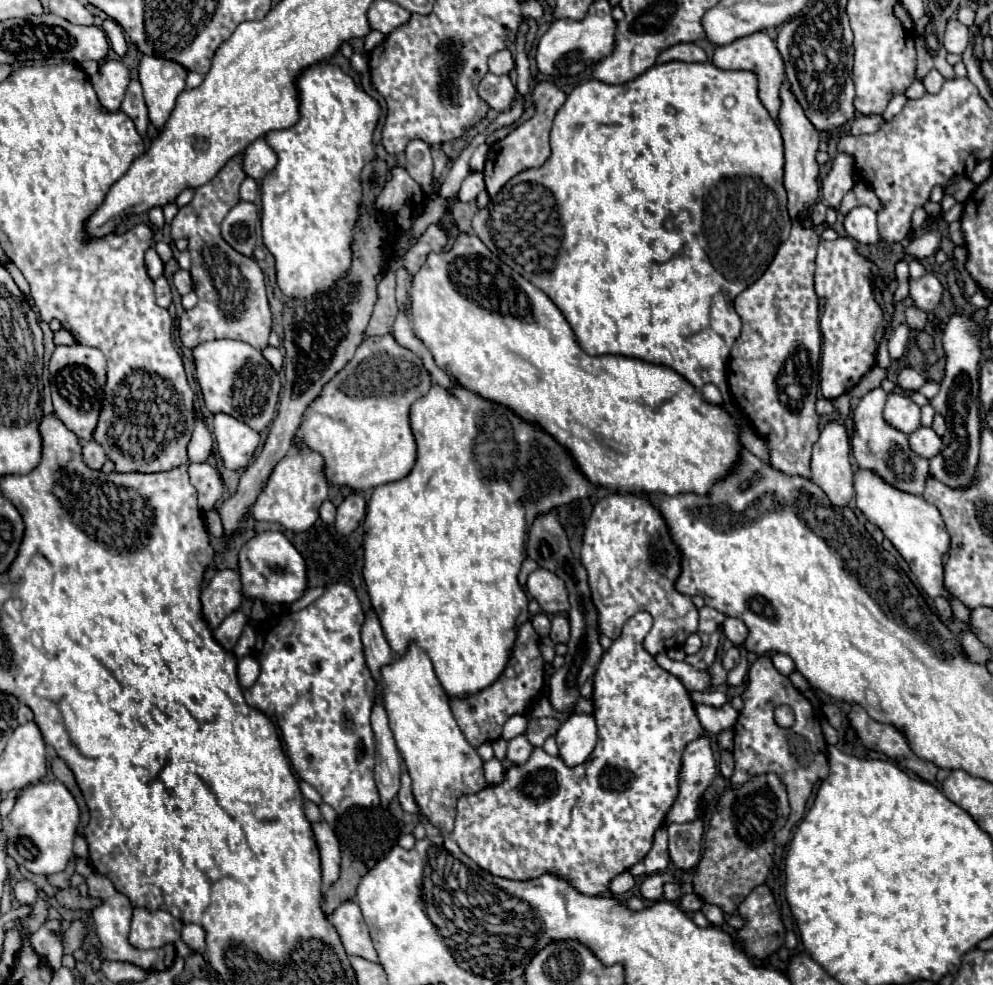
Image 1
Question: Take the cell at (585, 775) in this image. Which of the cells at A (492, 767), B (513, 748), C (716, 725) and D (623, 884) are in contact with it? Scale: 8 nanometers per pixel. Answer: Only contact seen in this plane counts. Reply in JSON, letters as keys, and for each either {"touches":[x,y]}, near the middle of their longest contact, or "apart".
{"A":{"touches":[500,780]},"B":{"touches":[526,760]},"C":{"touches":[698,718]},"D":{"touches":[615,877]}}

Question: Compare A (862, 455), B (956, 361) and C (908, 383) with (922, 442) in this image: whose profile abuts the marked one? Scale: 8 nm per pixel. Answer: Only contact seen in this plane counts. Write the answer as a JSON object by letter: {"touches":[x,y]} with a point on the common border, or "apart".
{"A":{"touches":[914,452]},"B":{"touches":[939,451]},"C":"apart"}

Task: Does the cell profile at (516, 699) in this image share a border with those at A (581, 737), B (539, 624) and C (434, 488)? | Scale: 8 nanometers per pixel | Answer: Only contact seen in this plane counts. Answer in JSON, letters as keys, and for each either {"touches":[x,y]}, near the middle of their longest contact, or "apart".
{"A":"apart","B":{"touches":[534,629]},"C":{"touches":[500,672]}}

